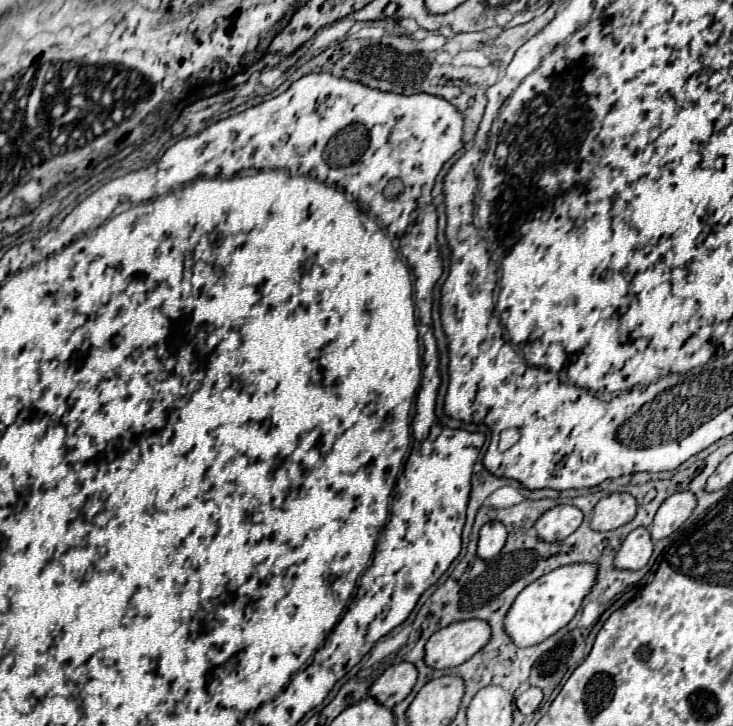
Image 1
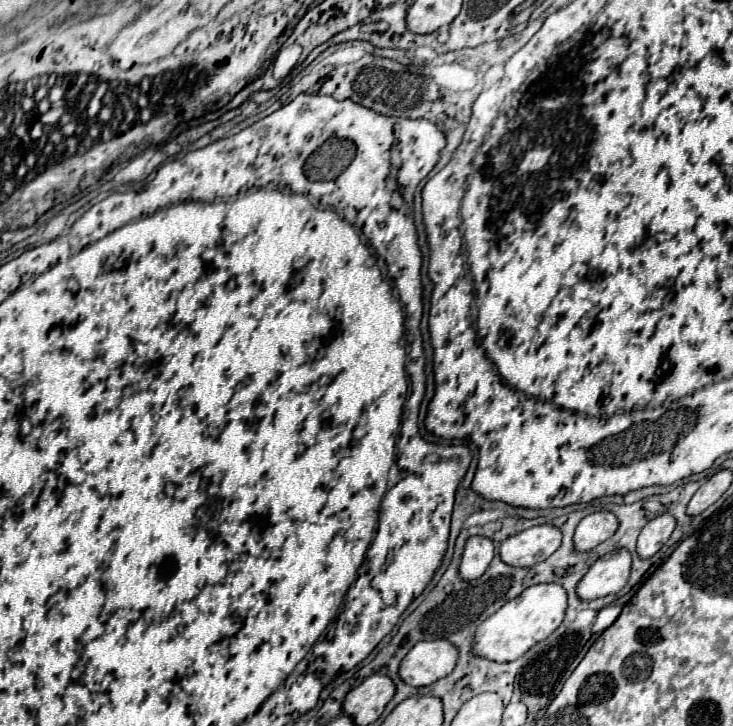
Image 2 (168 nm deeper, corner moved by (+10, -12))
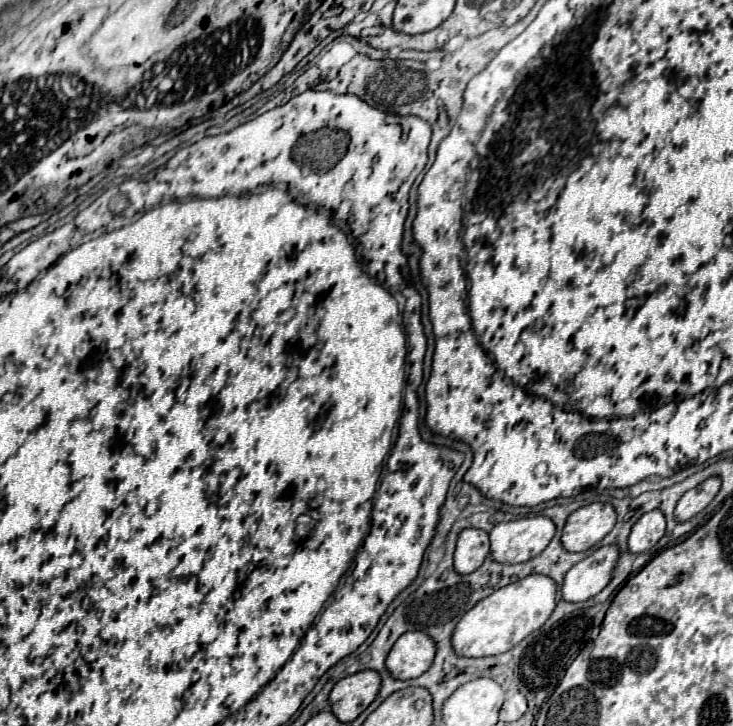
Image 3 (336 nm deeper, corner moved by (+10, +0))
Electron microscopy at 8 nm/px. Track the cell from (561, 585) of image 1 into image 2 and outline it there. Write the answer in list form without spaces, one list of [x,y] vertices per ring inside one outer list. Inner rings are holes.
[[[551,582],[529,586],[515,600],[507,602],[501,610],[497,610],[477,628],[473,652],[495,662],[513,662],[559,628],[565,618],[565,608],[567,592],[565,588],[561,588],[561,584]]]

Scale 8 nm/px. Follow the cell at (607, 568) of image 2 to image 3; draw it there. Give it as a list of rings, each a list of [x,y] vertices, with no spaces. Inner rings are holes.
[[[603,546],[595,550],[565,574],[559,586],[559,596],[565,602],[585,602],[597,596],[611,580],[617,556],[619,552],[615,546]]]

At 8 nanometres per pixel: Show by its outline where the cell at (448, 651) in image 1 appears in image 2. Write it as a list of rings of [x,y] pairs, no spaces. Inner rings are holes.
[[[449,640],[417,642],[403,658],[399,676],[409,686],[429,686],[453,672],[457,656],[457,646]]]

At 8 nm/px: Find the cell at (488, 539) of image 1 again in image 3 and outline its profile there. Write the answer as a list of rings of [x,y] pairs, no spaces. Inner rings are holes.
[[[465,528],[459,534],[455,548],[455,572],[457,574],[475,572],[487,556],[489,556],[489,534],[477,528]]]

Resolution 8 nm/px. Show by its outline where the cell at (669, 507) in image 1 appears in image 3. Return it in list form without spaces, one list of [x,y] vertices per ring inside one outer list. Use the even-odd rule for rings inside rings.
[[[651,510],[651,512],[643,514],[631,528],[629,542],[627,542],[629,552],[641,554],[641,552],[653,548],[663,534],[665,534],[665,516],[659,510]]]

